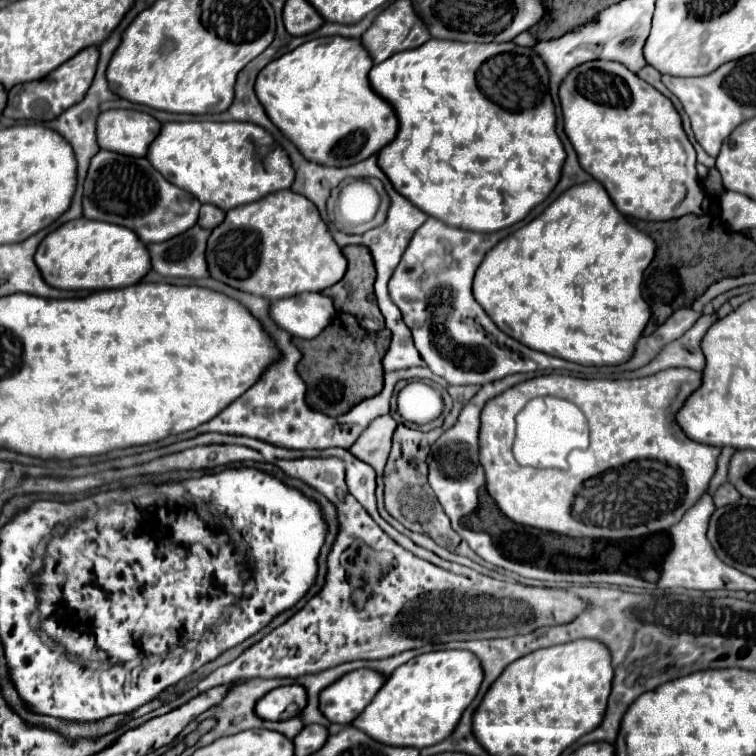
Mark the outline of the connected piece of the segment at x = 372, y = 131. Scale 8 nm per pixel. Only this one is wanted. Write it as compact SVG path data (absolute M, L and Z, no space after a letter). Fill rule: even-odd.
M318 37L318 39L310 39L306 43L302 43L300 47L296 47L294 51L270 61L260 73L258 73L258 79L256 79L256 95L260 97L260 103L264 105L264 109L268 109L268 117L272 119L272 123L304 153L304 157L308 157L310 161L316 161L320 165L328 165L328 167L346 167L346 165L352 165L352 163L358 163L358 161L364 161L372 155L376 155L382 147L386 147L394 137L396 137L396 131L398 131L398 119L396 119L396 111L392 105L388 105L386 99L378 97L378 93L370 87L370 81L368 81L368 71L372 69L372 59L368 55L368 51L362 47L360 39L348 39L348 37Z

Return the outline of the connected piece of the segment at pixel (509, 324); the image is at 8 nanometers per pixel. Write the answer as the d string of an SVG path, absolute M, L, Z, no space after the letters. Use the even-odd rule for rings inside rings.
M588 181L564 191L542 215L538 215L534 221L520 227L518 231L508 235L504 241L500 241L496 247L492 247L476 271L472 293L474 293L474 299L480 303L480 307L488 313L488 317L498 325L498 329L502 329L506 335L510 335L512 339L520 341L522 345L534 351L542 351L546 355L560 357L560 359L580 363L580 365L596 365L596 367L620 365L620 363L626 363L634 355L636 343L652 315L650 305L642 297L642 277L644 277L646 267L652 263L654 255L656 255L656 241L626 221L626 217L614 207L606 189L598 181Z

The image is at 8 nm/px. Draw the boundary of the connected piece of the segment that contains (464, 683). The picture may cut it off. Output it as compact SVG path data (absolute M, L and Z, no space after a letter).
M430 651L414 657L412 661L400 665L384 683L384 687L376 693L372 703L356 717L352 725L356 725L360 731L368 733L372 739L394 745L394 747L430 747L440 741L444 741L454 727L458 725L464 709L472 703L476 697L480 683L484 679L480 661L474 657L474 653L468 651Z

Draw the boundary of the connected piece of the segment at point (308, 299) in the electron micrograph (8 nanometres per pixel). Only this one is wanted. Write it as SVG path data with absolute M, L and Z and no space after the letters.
M304 293L278 299L270 307L272 319L294 337L316 337L336 315L334 301L322 293Z

